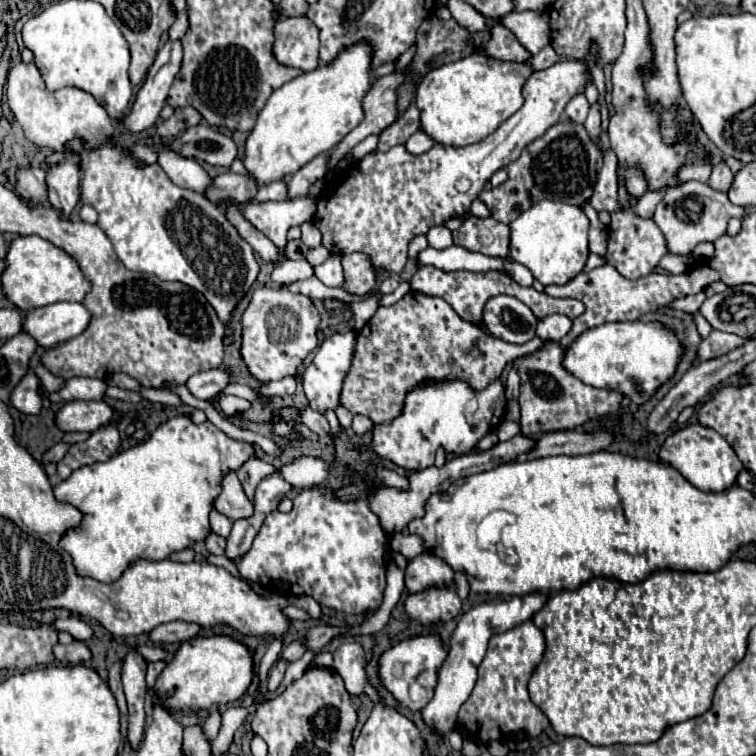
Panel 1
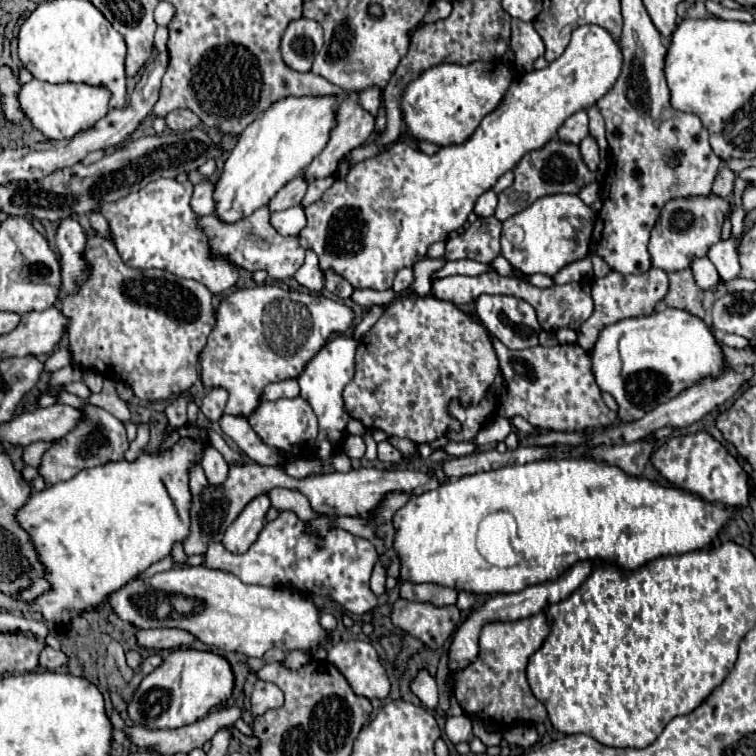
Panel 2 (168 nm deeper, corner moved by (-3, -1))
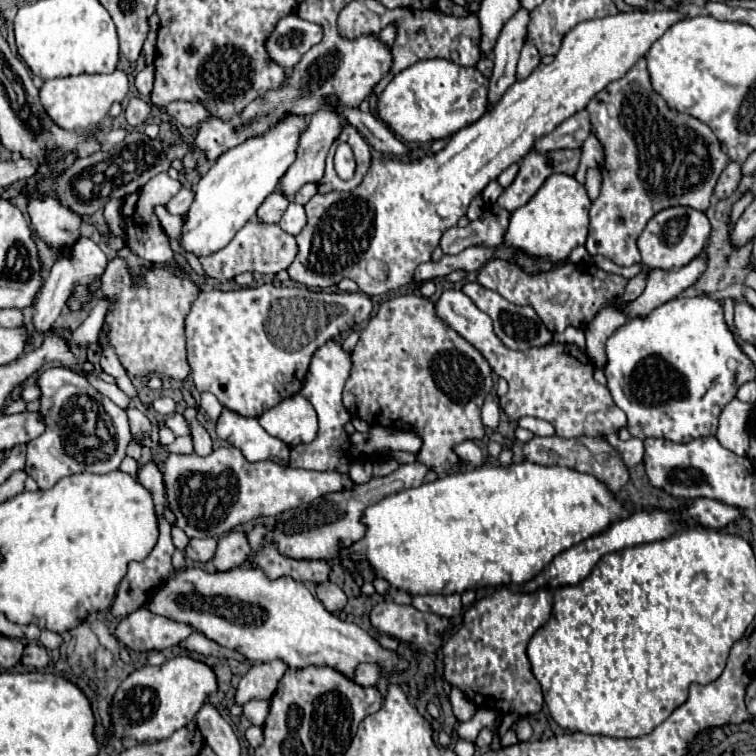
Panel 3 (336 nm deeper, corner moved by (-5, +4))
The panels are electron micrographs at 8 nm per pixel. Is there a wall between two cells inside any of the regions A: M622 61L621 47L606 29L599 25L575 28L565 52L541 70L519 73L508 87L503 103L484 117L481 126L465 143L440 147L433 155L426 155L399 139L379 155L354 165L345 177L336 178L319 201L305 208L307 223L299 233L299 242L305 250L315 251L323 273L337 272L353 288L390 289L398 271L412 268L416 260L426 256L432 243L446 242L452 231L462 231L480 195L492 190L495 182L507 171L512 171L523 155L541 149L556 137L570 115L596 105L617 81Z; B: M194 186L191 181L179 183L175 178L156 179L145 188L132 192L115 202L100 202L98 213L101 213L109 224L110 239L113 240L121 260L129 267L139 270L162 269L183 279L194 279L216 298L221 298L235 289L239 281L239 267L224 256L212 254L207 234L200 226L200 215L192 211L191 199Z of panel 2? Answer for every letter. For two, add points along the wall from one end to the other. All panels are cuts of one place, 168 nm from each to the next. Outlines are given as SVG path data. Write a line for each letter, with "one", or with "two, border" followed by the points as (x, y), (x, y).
A: one
B: one

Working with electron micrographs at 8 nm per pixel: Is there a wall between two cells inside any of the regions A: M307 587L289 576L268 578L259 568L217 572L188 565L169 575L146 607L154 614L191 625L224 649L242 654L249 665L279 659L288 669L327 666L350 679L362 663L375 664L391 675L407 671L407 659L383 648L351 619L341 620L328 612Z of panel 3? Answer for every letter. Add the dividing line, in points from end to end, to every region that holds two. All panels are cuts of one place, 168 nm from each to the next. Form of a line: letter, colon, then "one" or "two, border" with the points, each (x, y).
A: one

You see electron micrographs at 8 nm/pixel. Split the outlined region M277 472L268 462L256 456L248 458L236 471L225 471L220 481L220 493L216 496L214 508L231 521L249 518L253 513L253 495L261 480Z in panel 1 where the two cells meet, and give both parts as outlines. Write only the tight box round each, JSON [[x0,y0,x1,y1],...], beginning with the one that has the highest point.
[[235,456,277,501],[214,471,253,521]]

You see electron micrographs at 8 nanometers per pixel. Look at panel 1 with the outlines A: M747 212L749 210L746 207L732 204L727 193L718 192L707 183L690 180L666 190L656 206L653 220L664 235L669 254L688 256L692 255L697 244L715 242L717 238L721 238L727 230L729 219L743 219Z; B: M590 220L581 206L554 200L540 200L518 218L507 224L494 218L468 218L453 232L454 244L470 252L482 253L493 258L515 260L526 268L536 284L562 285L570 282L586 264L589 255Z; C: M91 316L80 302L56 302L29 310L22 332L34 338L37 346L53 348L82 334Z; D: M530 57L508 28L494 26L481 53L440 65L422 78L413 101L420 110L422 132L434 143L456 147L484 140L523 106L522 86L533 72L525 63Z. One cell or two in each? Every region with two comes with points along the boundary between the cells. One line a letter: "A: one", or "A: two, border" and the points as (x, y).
A: one
B: two, border (508, 225), (508, 241), (509, 256)
C: one
D: two, border (480, 53), (502, 60), (524, 63)

